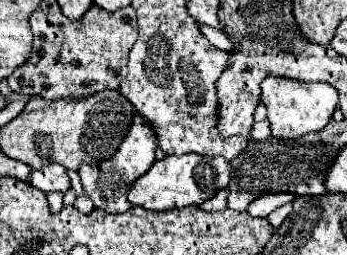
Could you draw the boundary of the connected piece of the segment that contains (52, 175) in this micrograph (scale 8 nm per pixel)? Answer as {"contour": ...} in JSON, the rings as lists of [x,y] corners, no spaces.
{"contour":[[[49,163],[41,169],[33,169],[29,183],[39,187],[43,193],[49,193],[49,191],[63,191],[65,193],[71,187],[69,177],[67,177],[67,169],[63,169],[63,165],[55,165],[55,163]]]}

